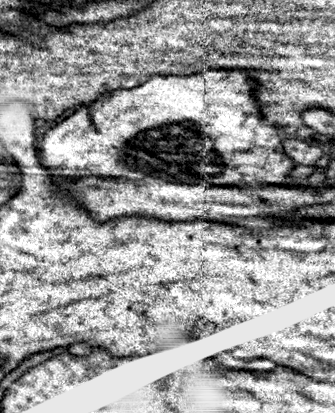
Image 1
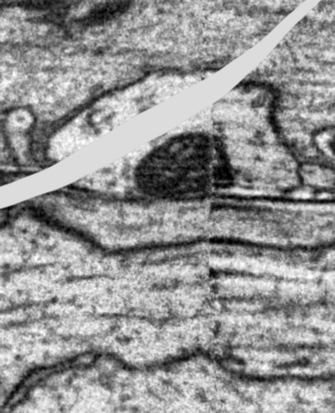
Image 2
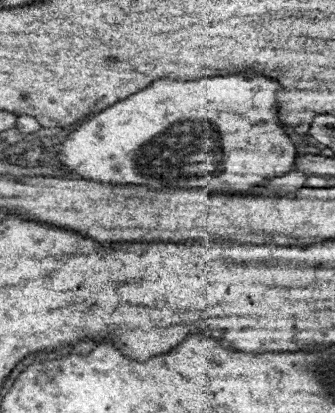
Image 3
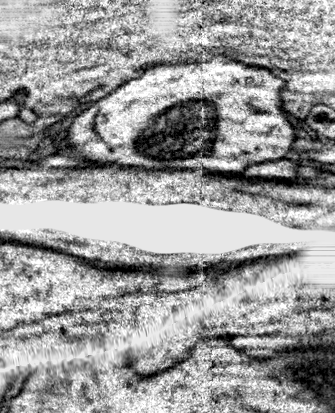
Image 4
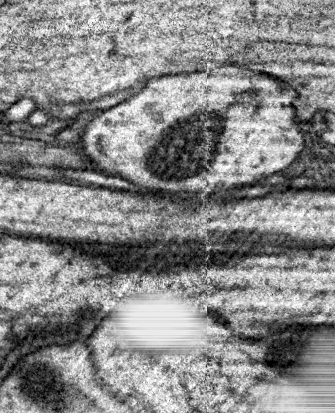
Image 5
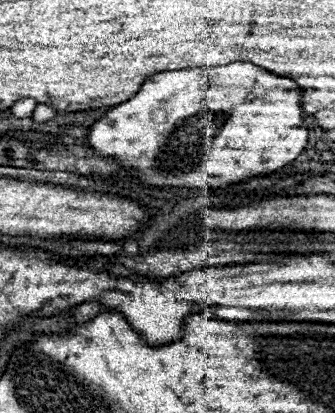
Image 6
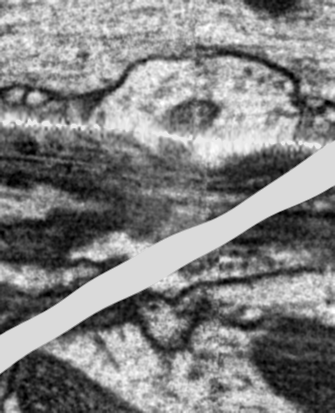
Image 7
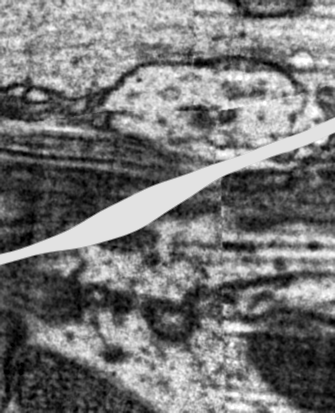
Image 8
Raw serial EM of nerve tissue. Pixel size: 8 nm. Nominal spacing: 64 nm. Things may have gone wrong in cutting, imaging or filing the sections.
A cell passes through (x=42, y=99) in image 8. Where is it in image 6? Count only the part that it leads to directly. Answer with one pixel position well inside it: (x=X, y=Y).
(x=43, y=114)

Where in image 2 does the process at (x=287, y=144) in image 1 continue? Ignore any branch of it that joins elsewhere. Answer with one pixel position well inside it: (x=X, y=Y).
(x=324, y=179)

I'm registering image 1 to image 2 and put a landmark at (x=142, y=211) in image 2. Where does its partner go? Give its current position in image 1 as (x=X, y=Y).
(x=131, y=186)

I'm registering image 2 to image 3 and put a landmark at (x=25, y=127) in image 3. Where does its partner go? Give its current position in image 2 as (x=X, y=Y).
(x=21, y=120)

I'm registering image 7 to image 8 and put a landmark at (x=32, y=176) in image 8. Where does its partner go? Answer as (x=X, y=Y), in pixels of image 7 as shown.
(x=24, y=176)

